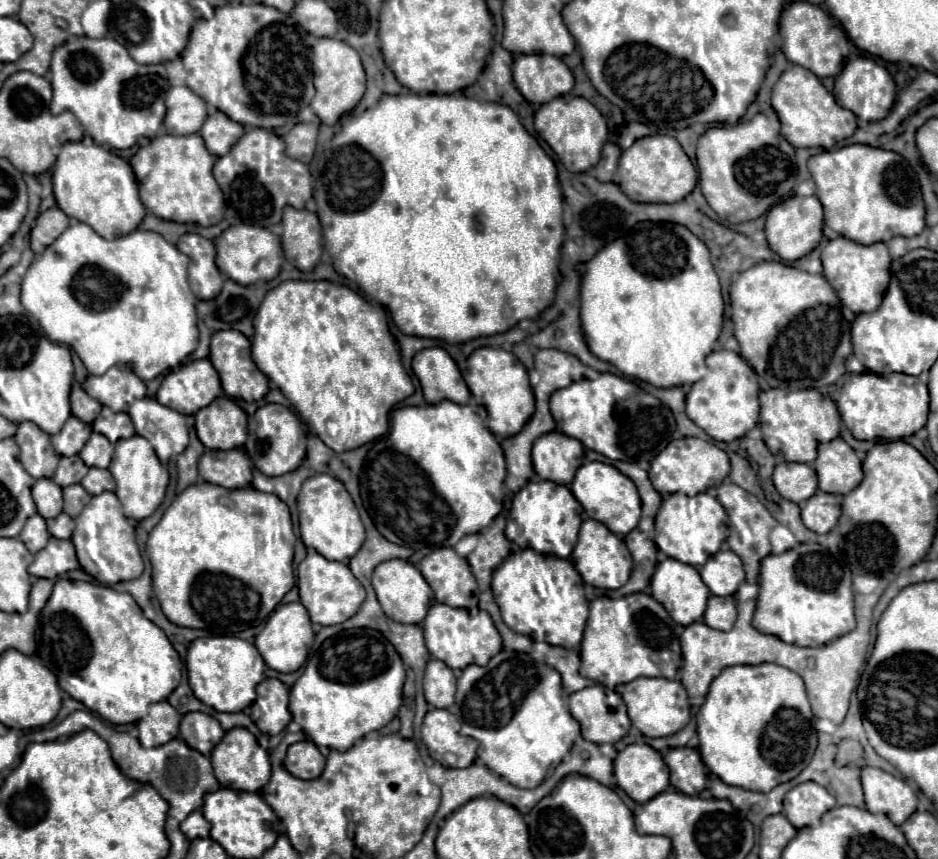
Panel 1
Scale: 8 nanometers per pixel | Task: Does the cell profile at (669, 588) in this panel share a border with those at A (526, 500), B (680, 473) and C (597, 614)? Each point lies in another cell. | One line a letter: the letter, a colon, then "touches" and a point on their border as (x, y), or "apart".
A: apart
B: apart
C: touches (664, 608)

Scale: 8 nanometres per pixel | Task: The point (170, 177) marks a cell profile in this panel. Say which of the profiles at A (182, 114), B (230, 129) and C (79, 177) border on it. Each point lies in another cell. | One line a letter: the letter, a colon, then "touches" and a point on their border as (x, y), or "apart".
A: touches (178, 134)
B: touches (207, 146)
C: touches (137, 186)

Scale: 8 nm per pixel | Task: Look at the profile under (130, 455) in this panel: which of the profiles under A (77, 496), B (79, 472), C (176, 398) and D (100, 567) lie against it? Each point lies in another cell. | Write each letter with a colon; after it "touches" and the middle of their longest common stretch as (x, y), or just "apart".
A: apart
B: apart
C: apart
D: touches (121, 509)

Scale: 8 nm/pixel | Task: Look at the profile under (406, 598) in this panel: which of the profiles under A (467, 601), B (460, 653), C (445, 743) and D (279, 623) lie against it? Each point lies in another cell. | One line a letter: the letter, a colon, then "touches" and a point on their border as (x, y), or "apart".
A: touches (427, 581)
B: touches (427, 612)
C: apart
D: apart

